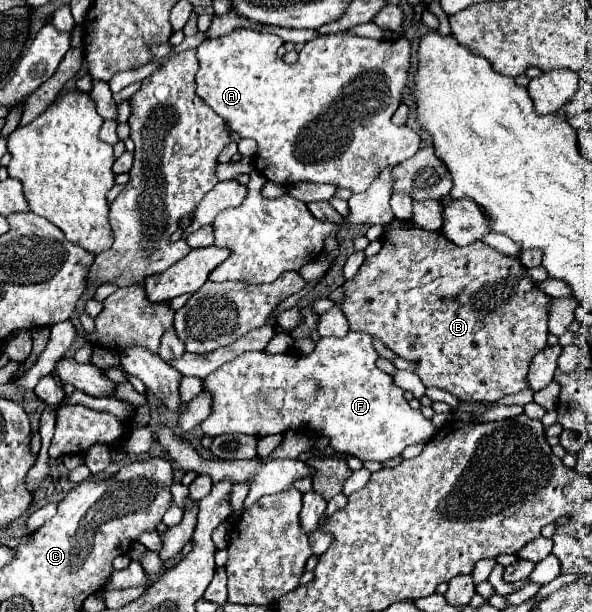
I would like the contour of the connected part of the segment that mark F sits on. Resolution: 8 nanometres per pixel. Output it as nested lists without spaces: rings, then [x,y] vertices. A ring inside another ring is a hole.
[[[349,332],[343,338],[319,338],[315,350],[307,356],[295,350],[285,354],[269,354],[265,350],[241,354],[203,380],[205,390],[213,394],[213,412],[205,422],[201,422],[201,430],[209,438],[221,434],[246,434],[263,438],[303,426],[309,434],[327,436],[331,440],[331,448],[337,452],[349,452],[361,460],[377,462],[395,458],[411,444],[429,442],[437,428],[419,410],[409,406],[403,396],[405,390],[395,384],[393,376],[381,372],[375,366],[377,358],[379,354],[373,348],[371,336],[363,332]]]

